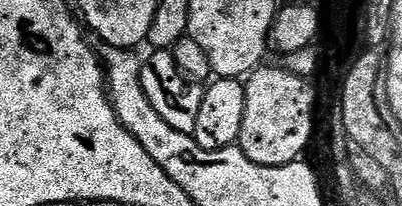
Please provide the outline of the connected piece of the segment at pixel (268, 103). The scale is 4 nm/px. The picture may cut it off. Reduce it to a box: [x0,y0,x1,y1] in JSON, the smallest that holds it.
[239,67,317,167]

